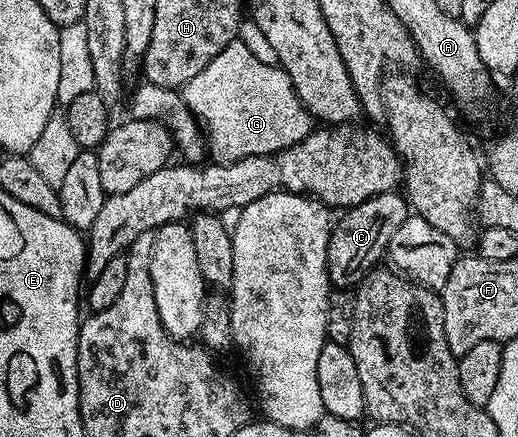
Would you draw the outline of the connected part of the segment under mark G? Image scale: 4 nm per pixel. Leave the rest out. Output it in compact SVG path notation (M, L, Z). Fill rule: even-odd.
M241 41L230 43L217 53L200 73L181 88L180 94L194 118L204 128L209 154L214 155L213 158L219 163L233 163L236 159L253 155L275 155L277 151L304 141L312 130L312 116L300 101L288 73L281 66L260 61L260 57L256 57L256 53L252 53L252 49Z

